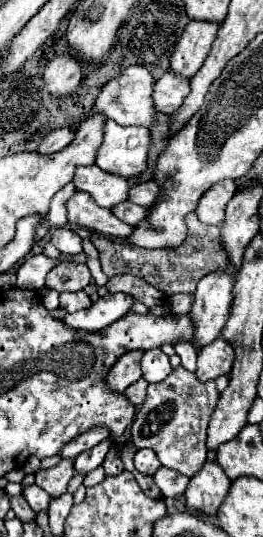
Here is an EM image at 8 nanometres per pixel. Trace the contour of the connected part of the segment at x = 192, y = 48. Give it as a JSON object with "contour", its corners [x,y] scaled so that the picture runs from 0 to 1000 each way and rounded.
{"contour":[[[719,39],[658,95],[650,128],[703,143],[734,143],[787,110],[833,50],[840,43],[810,39]]]}

